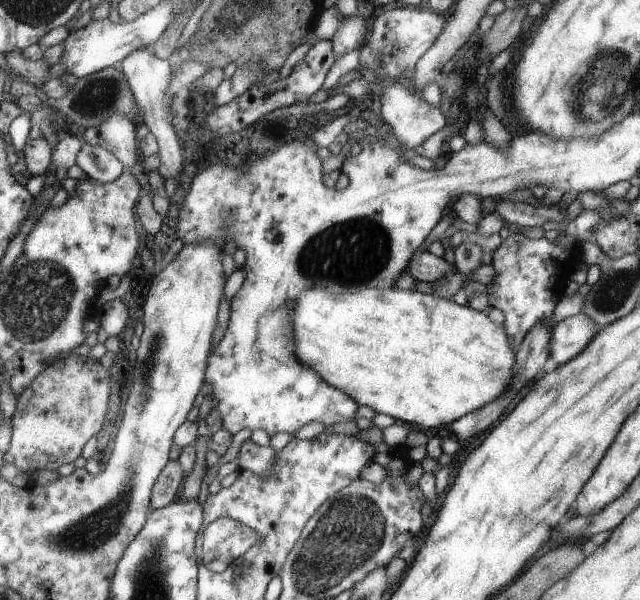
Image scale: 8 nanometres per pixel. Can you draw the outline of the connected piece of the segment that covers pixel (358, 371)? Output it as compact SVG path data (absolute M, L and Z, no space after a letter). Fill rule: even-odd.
M395 286L389 289L377 289L377 287L366 287L354 293L329 293L327 289L319 287L307 287L303 289L289 311L291 317L291 329L293 329L293 351L297 361L301 365L313 369L320 379L327 385L333 386L341 393L347 394L356 402L357 406L365 406L375 411L376 414L389 415L397 423L419 429L432 429L433 431L440 426L447 426L453 421L468 415L475 409L480 409L493 401L497 395L501 395L509 381L511 381L511 365L513 363L514 350L509 347L507 335L505 335L502 325L491 323L487 314L481 311L471 309L471 307L462 307L457 305L453 299L437 298L425 293L419 293L416 290L398 289Z

